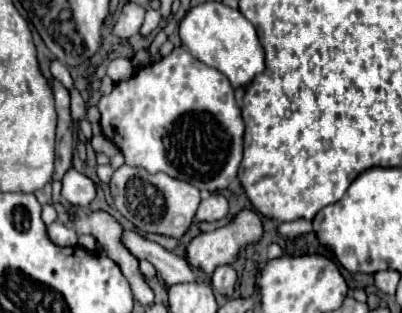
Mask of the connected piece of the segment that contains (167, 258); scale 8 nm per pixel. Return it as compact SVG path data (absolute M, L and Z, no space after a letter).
M128 230L124 234L124 244L128 250L132 250L132 254L138 260L144 260L144 258L150 260L168 288L174 284L184 284L184 282L200 282L198 274L192 272L192 268L188 266L184 258L168 252L160 244L150 242L144 236L136 232L128 232Z

